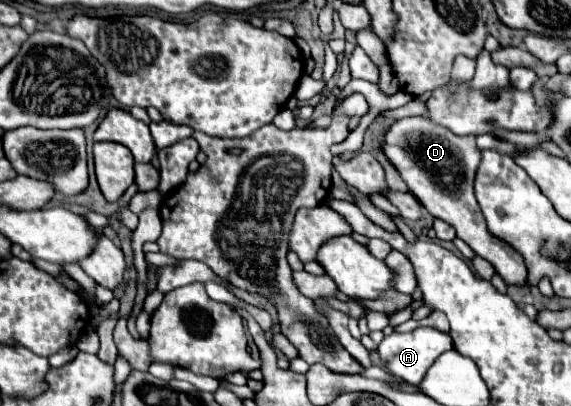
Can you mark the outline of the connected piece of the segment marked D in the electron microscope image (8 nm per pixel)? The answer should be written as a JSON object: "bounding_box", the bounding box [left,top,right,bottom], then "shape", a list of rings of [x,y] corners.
{"bounding_box":[381,117,529,287],"shape":[[[407,117],[395,121],[381,143],[385,155],[399,169],[409,191],[427,207],[433,217],[443,219],[445,223],[455,227],[457,237],[463,239],[479,257],[487,259],[505,279],[505,283],[519,287],[527,285],[529,273],[521,253],[487,231],[485,217],[481,215],[481,209],[473,195],[473,175],[481,161],[481,151],[473,147],[473,137],[453,135],[451,131],[445,131],[445,127],[429,123],[429,119],[425,117]]]}

